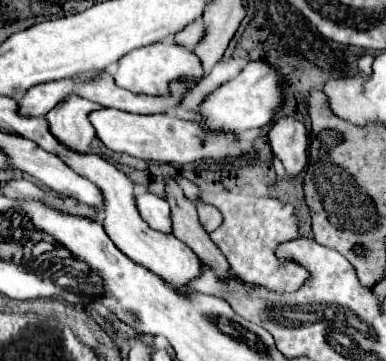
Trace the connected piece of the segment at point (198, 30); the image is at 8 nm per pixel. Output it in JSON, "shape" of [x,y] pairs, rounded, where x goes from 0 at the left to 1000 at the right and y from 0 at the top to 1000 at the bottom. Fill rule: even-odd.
{"shape":[[[508,55],[503,66],[492,66],[482,83],[472,83],[466,94],[451,94],[451,116],[456,122],[472,122],[472,127],[487,127],[487,133],[503,133],[518,105],[528,100],[528,61],[523,55]]]}

